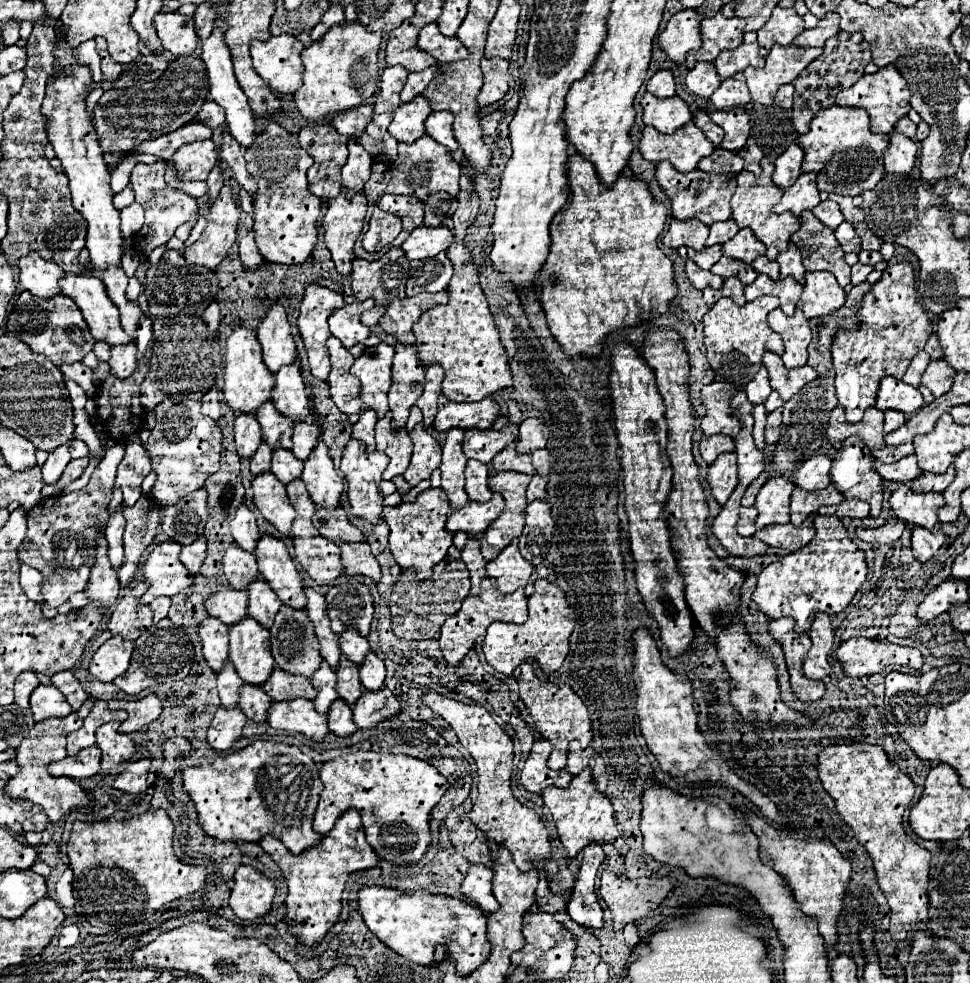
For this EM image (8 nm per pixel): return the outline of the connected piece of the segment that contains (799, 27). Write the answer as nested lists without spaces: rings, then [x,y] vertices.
[[[780,8],[772,10],[770,20],[758,30],[758,44],[760,56],[768,56],[774,44],[792,44],[792,40],[804,32],[804,20],[796,14],[794,8]]]

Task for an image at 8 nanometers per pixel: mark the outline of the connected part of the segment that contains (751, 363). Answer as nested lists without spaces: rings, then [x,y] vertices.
[[[760,296],[752,302],[746,302],[744,306],[736,306],[732,298],[720,298],[704,316],[704,346],[708,352],[708,362],[712,370],[716,372],[718,380],[732,382],[738,388],[744,388],[754,374],[762,366],[762,356],[764,352],[774,352],[780,354],[784,352],[782,340],[776,332],[768,328],[766,316],[778,308],[778,298],[772,296]]]

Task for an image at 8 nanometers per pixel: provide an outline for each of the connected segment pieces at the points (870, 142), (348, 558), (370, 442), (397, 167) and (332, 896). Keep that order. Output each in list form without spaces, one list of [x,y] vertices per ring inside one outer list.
[[[830,106],[820,110],[806,134],[796,138],[796,144],[804,150],[802,172],[814,172],[818,176],[818,190],[836,192],[842,196],[858,196],[864,190],[872,190],[884,176],[882,154],[888,146],[886,134],[870,132],[868,114],[864,110],[848,110],[842,106]]]
[[[342,542],[342,562],[344,562],[344,572],[348,576],[368,576],[374,582],[380,582],[380,566],[376,558],[370,552],[368,544],[362,542]]]
[[[364,410],[360,414],[360,420],[354,424],[352,436],[356,440],[362,440],[366,444],[366,450],[376,450],[376,442],[374,442],[374,426],[376,426],[376,412],[374,410]]]
[[[422,136],[412,144],[398,144],[398,158],[390,164],[390,182],[386,186],[386,192],[392,194],[436,194],[436,192],[448,192],[452,196],[458,196],[458,178],[462,172],[462,166],[452,158],[450,150],[442,144],[438,144],[432,136]]]
[[[348,810],[344,816],[340,816],[334,830],[322,838],[322,844],[306,850],[304,854],[292,856],[292,852],[288,852],[284,844],[272,836],[262,838],[260,846],[280,866],[282,876],[286,878],[286,924],[296,940],[306,948],[316,948],[324,940],[328,930],[340,920],[342,892],[348,876],[360,870],[374,868],[378,864],[378,856],[364,838],[360,814],[356,814],[356,810]]]

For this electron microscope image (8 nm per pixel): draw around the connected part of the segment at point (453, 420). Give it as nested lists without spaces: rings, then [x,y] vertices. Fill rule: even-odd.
[[[446,396],[438,398],[438,414],[434,418],[436,430],[450,430],[450,428],[478,428],[486,430],[494,424],[500,414],[500,406],[494,402],[492,396],[480,402],[450,402]]]

